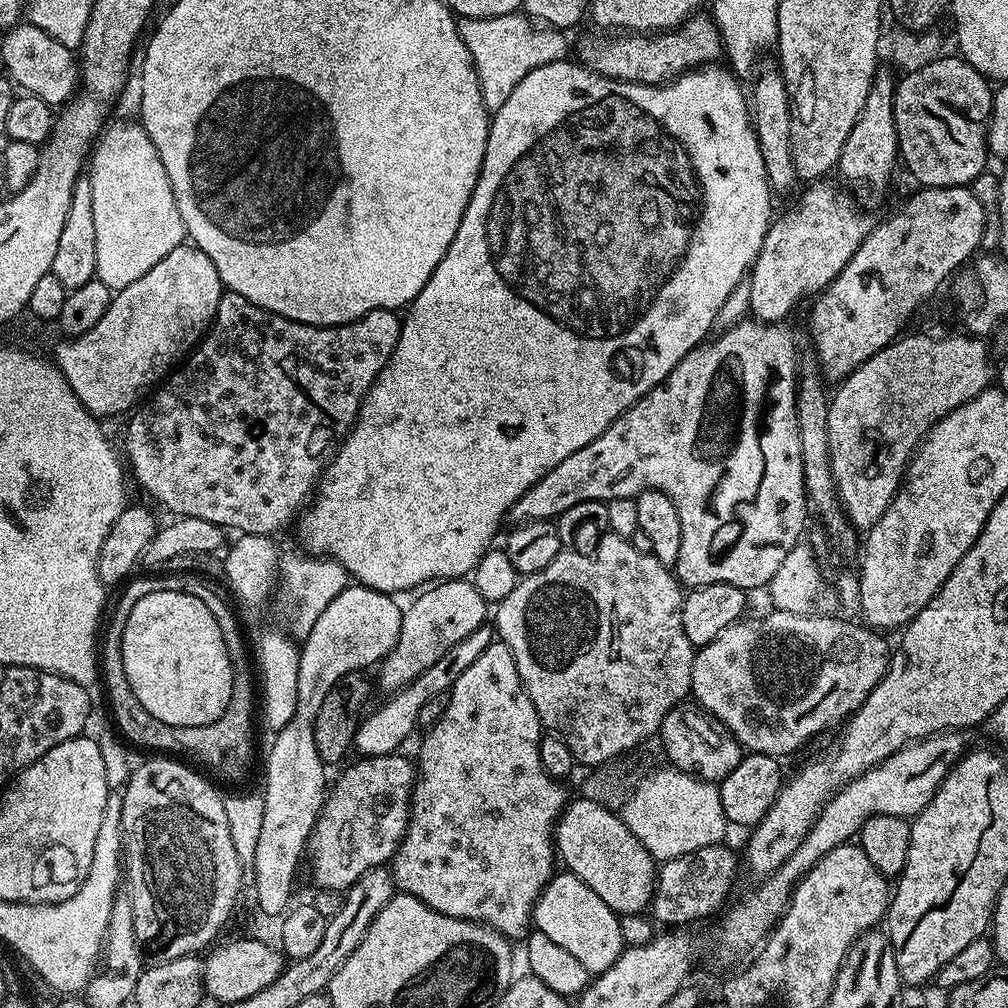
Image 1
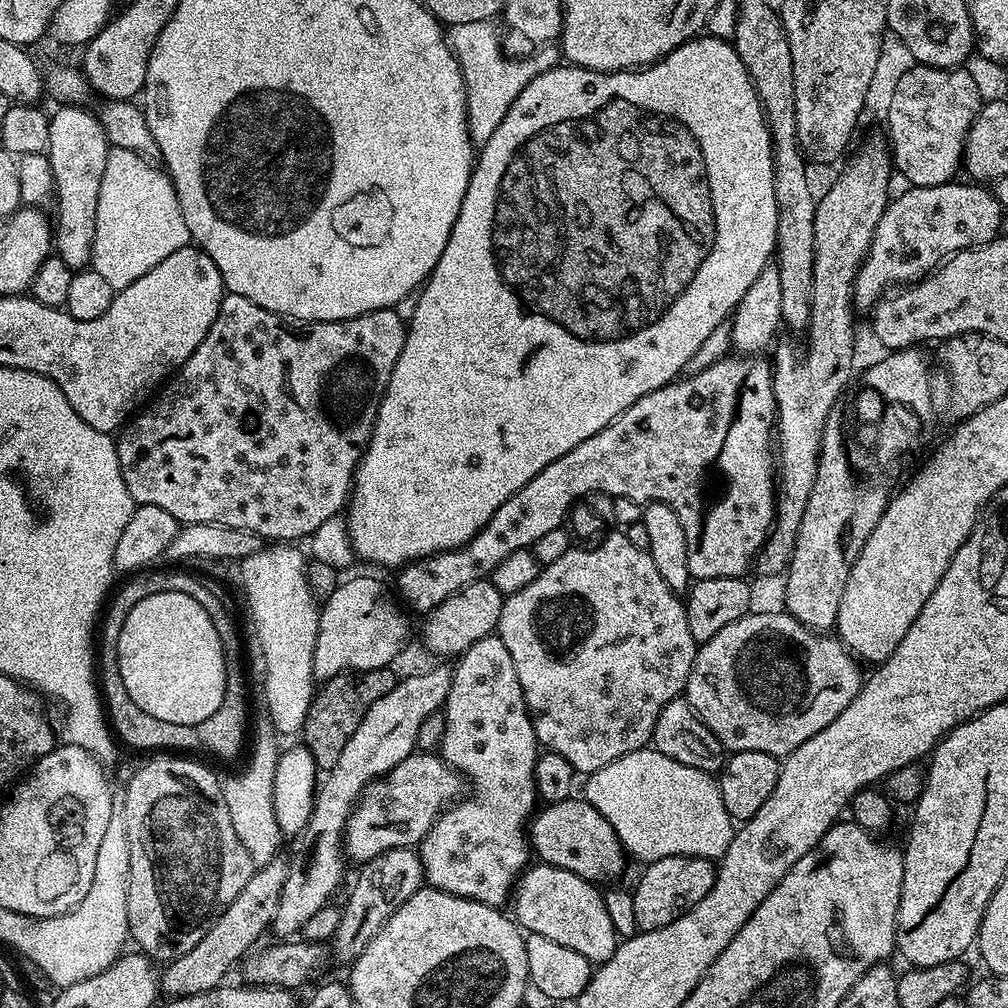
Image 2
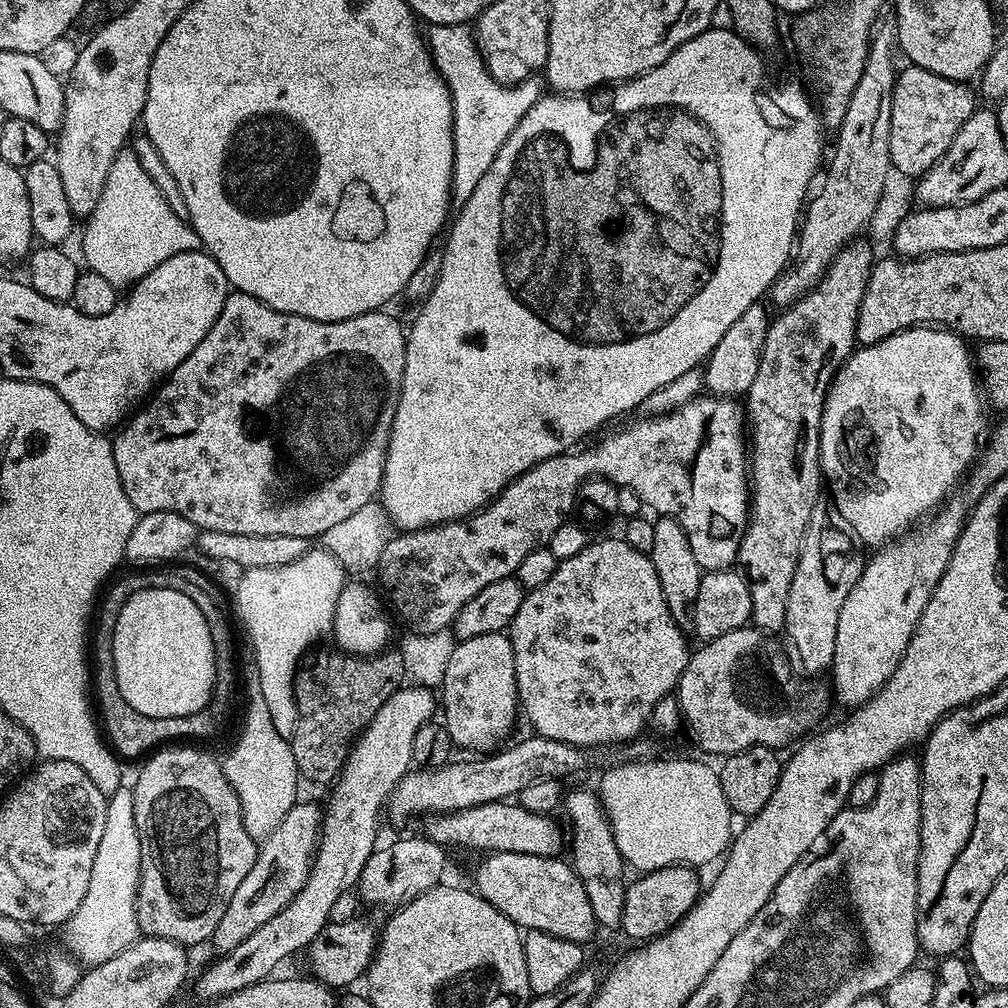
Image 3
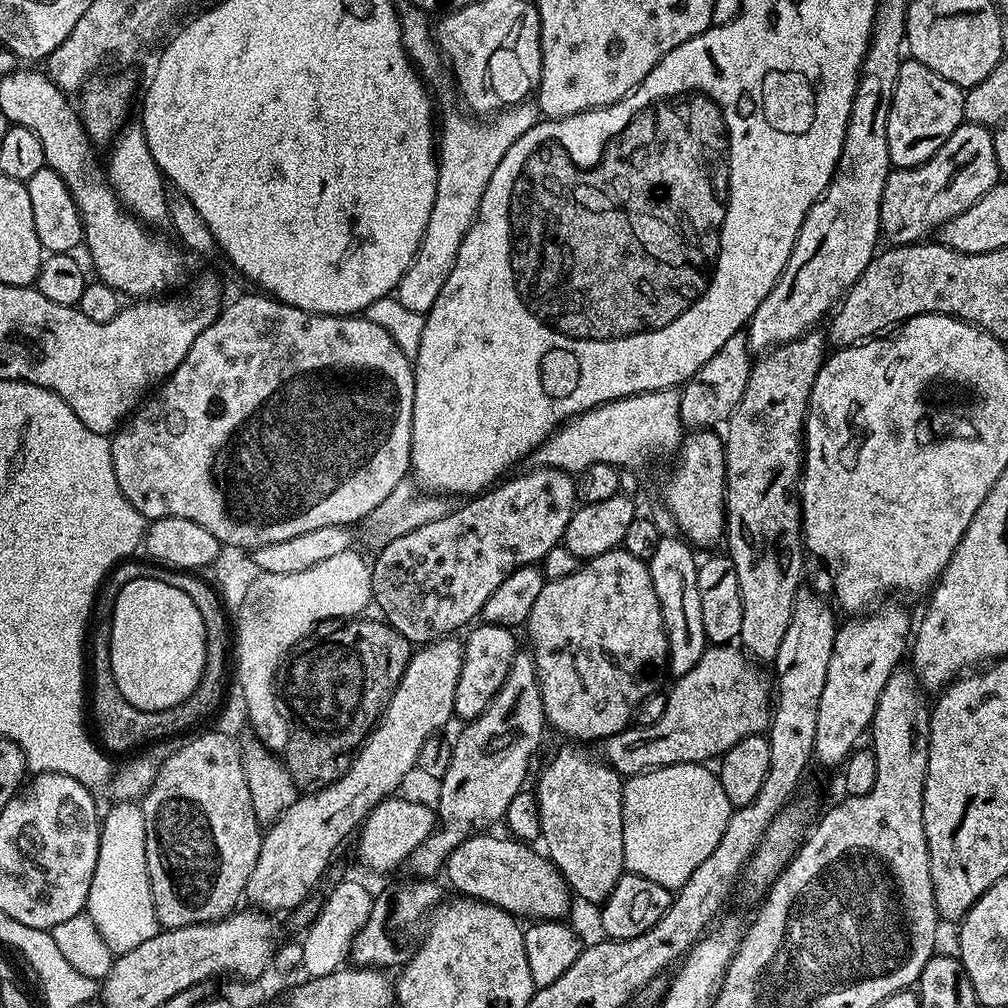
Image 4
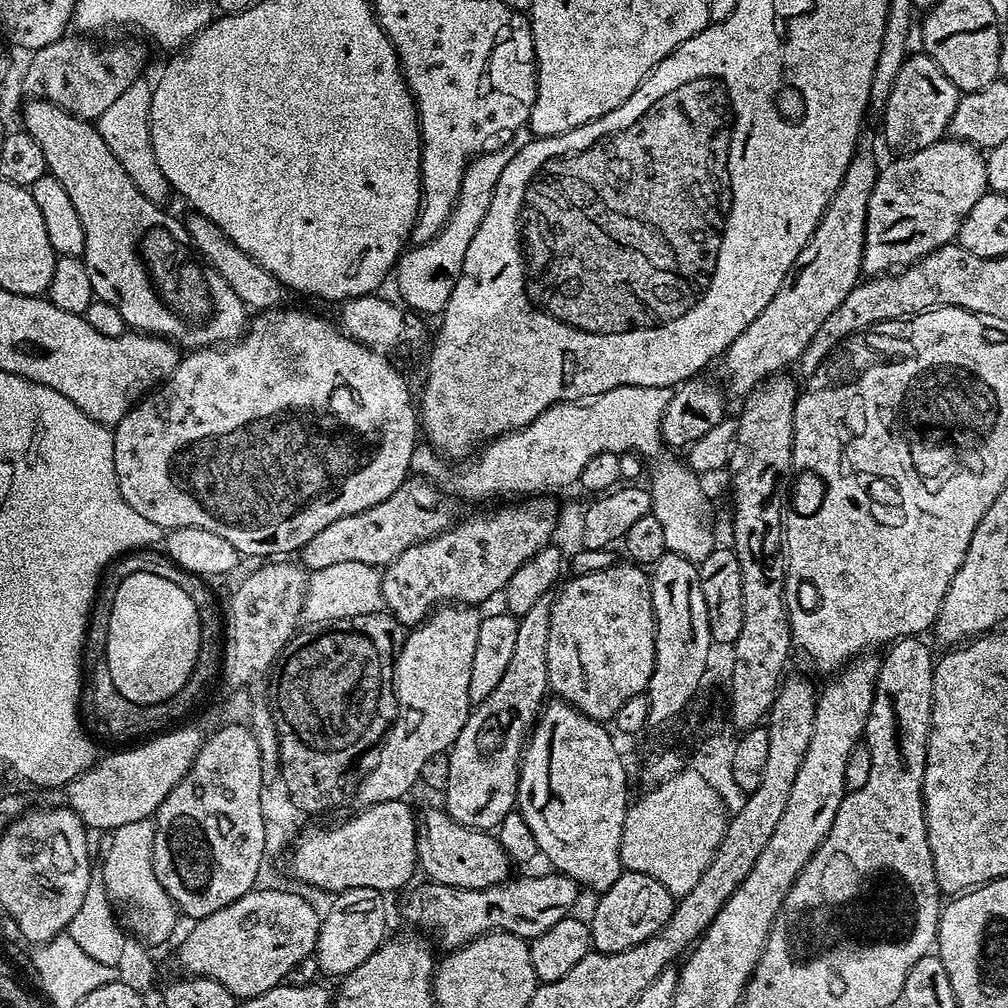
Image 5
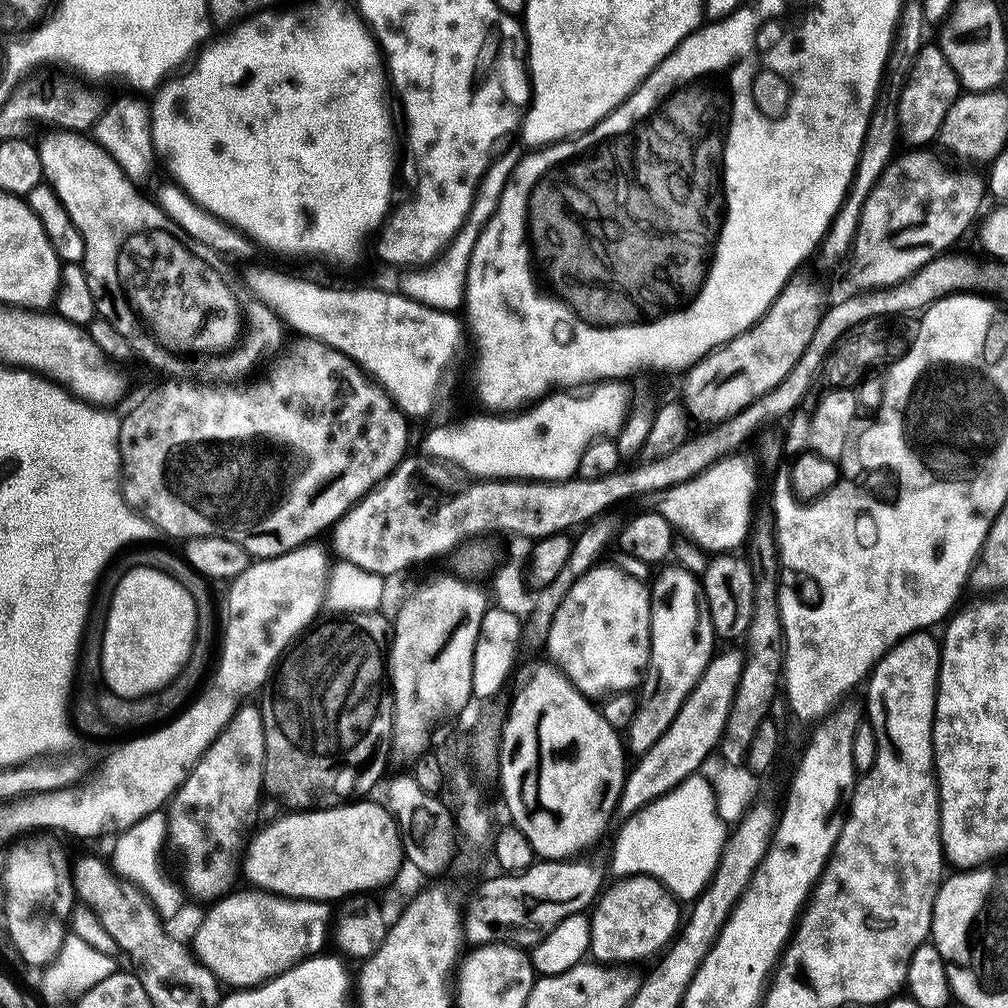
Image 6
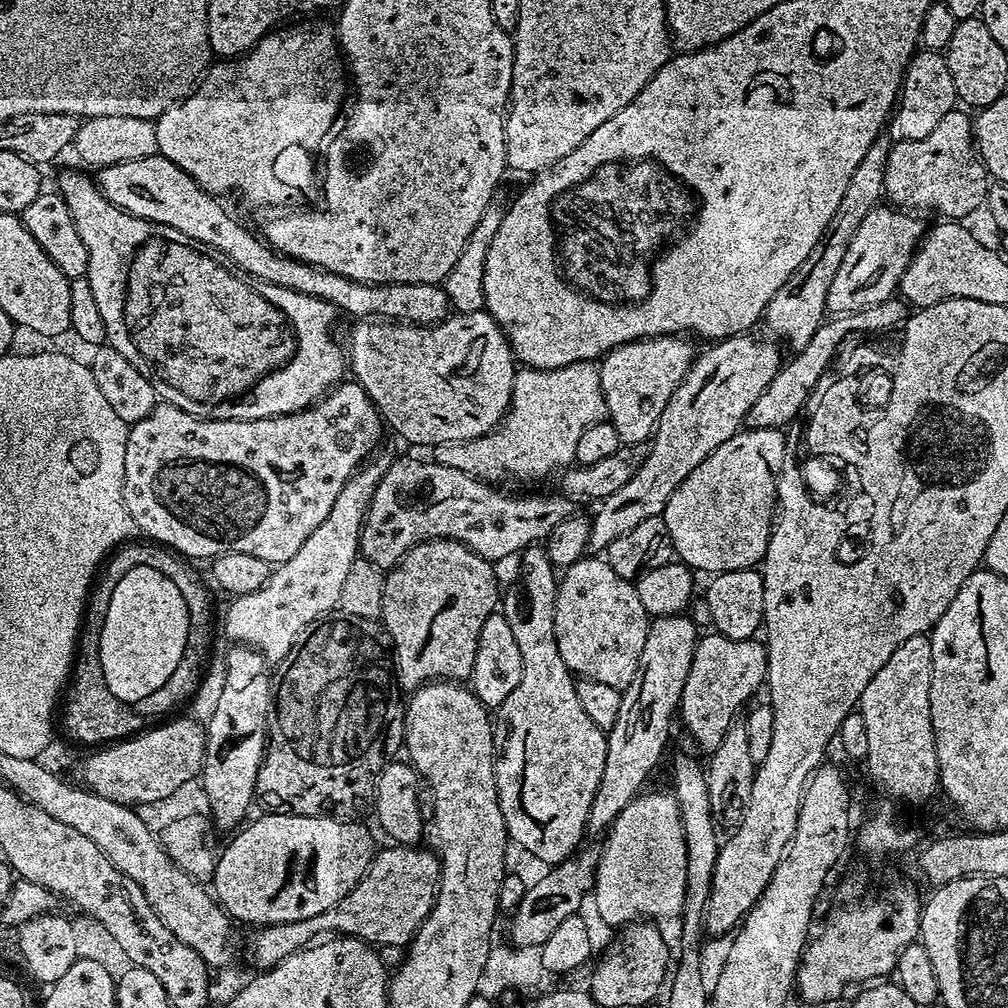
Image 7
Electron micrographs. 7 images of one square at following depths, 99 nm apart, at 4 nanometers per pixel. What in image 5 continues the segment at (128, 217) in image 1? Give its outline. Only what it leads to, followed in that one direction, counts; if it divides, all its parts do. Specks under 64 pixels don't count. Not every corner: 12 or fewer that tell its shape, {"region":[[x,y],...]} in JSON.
{"region":[[151,83],[130,84],[94,127],[148,200],[168,180],[149,138]]}

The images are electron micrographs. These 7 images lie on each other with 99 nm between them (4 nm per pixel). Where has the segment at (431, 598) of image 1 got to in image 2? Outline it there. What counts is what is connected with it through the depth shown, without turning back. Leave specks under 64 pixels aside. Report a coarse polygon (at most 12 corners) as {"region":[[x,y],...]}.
{"region":[[475,580],[427,613],[424,644],[459,657],[499,629],[506,596]]}

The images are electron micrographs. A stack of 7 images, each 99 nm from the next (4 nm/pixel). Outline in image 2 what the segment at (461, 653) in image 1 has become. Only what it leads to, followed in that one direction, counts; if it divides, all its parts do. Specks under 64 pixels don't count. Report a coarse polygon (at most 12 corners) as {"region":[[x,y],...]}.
{"region":[[452,668],[397,679],[328,776],[287,857],[272,919],[303,933],[344,876],[365,788],[417,751]]}

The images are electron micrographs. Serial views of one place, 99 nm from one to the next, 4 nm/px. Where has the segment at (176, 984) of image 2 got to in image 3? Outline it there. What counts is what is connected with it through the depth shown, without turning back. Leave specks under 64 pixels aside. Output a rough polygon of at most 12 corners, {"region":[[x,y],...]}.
{"region":[[297,802],[259,845],[210,944],[223,954],[302,890],[322,808]]}

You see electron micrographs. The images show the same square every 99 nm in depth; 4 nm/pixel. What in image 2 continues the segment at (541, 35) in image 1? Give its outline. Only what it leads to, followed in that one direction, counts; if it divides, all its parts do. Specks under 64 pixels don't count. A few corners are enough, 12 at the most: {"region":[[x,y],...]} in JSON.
{"region":[[492,20],[446,39],[466,86],[468,133],[482,146],[514,98],[557,67],[559,47],[513,58]]}

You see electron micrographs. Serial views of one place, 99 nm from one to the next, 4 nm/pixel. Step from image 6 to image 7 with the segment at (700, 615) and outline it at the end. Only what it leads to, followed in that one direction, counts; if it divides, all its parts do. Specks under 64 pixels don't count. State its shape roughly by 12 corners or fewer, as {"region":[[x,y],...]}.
{"region":[[657,616],[625,740],[609,739],[587,831],[607,833],[660,764],[698,631]]}

